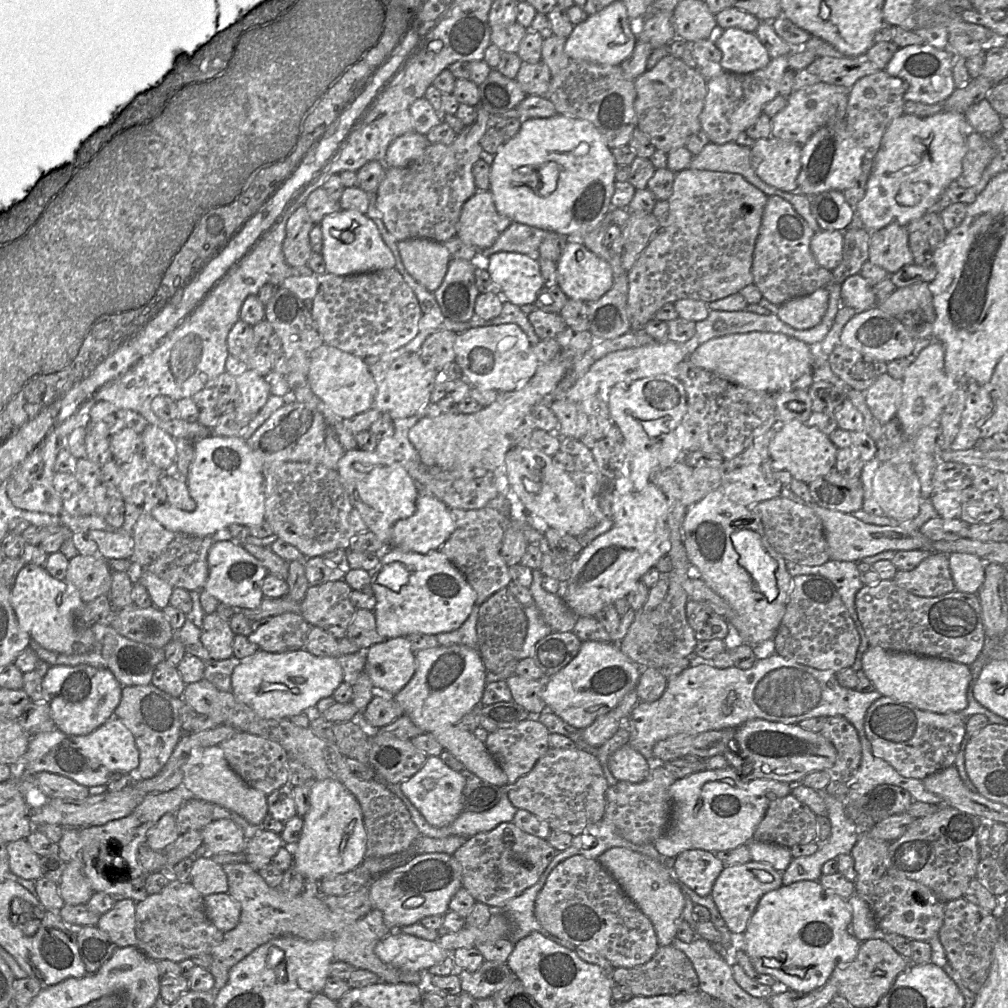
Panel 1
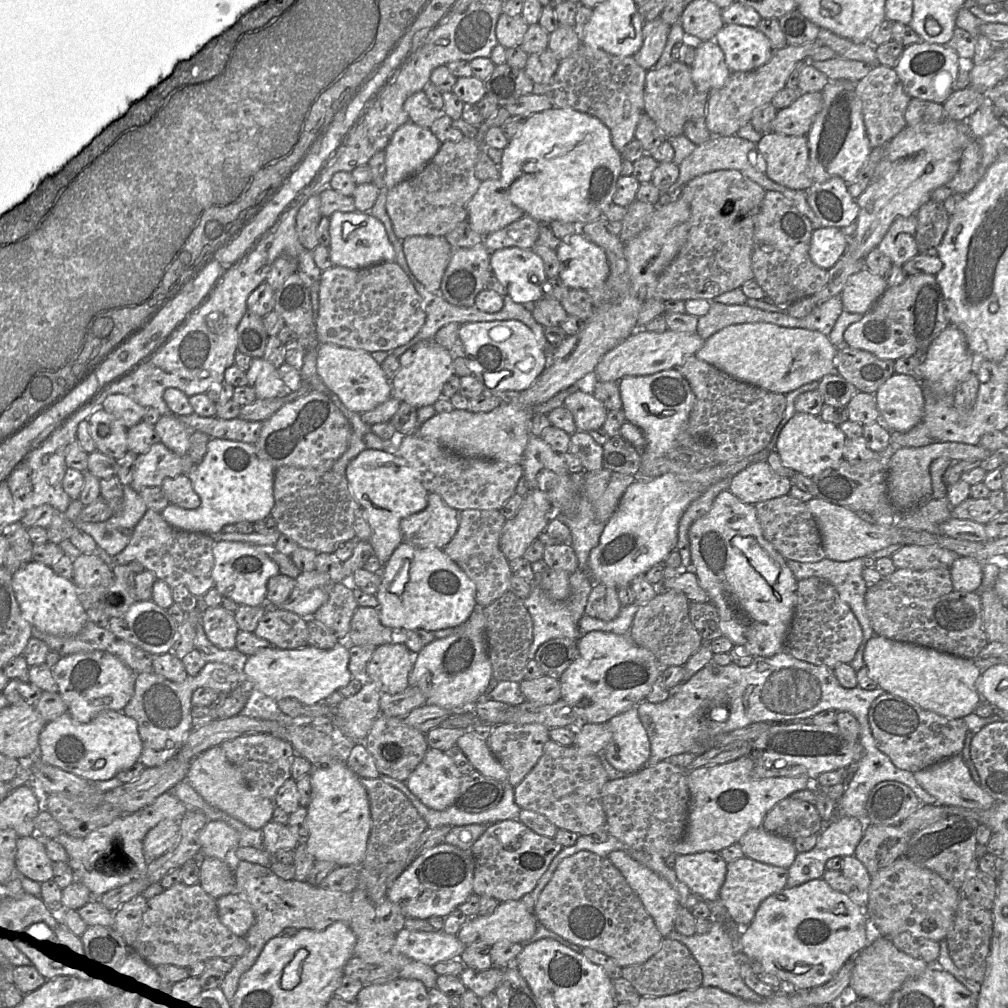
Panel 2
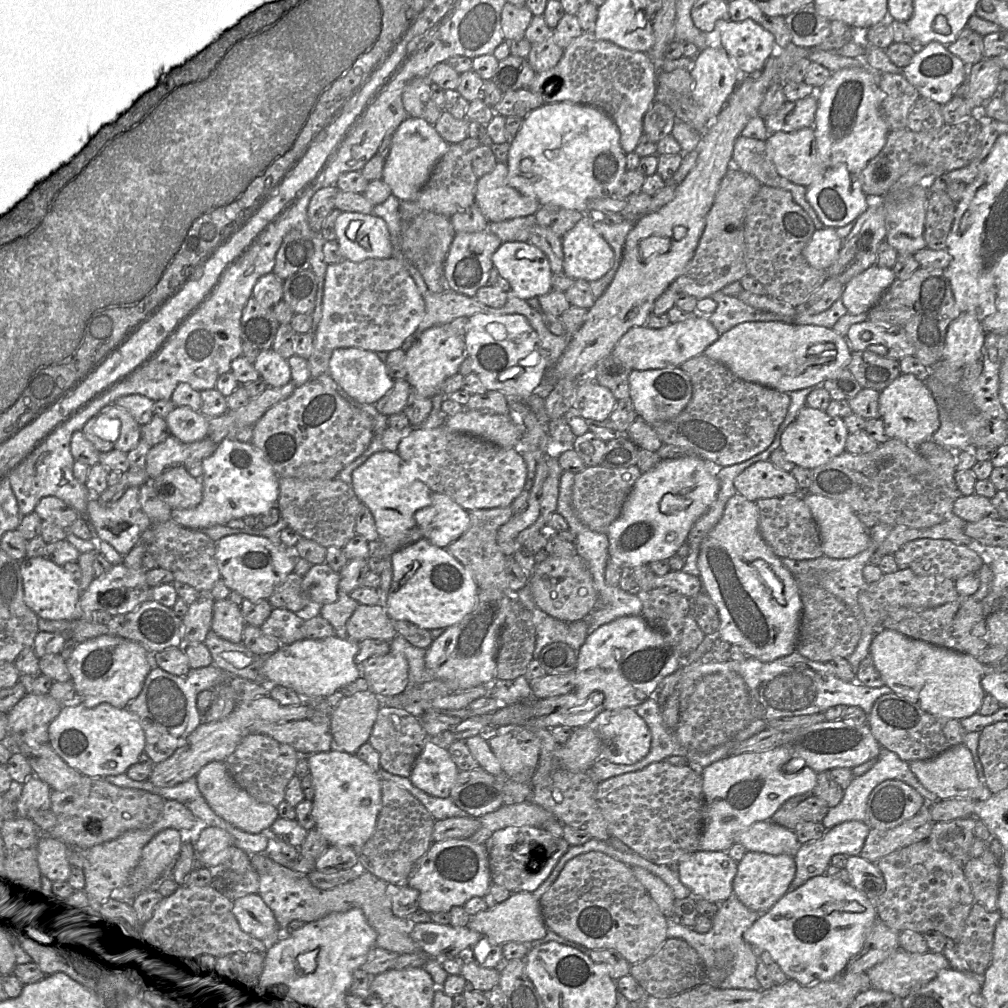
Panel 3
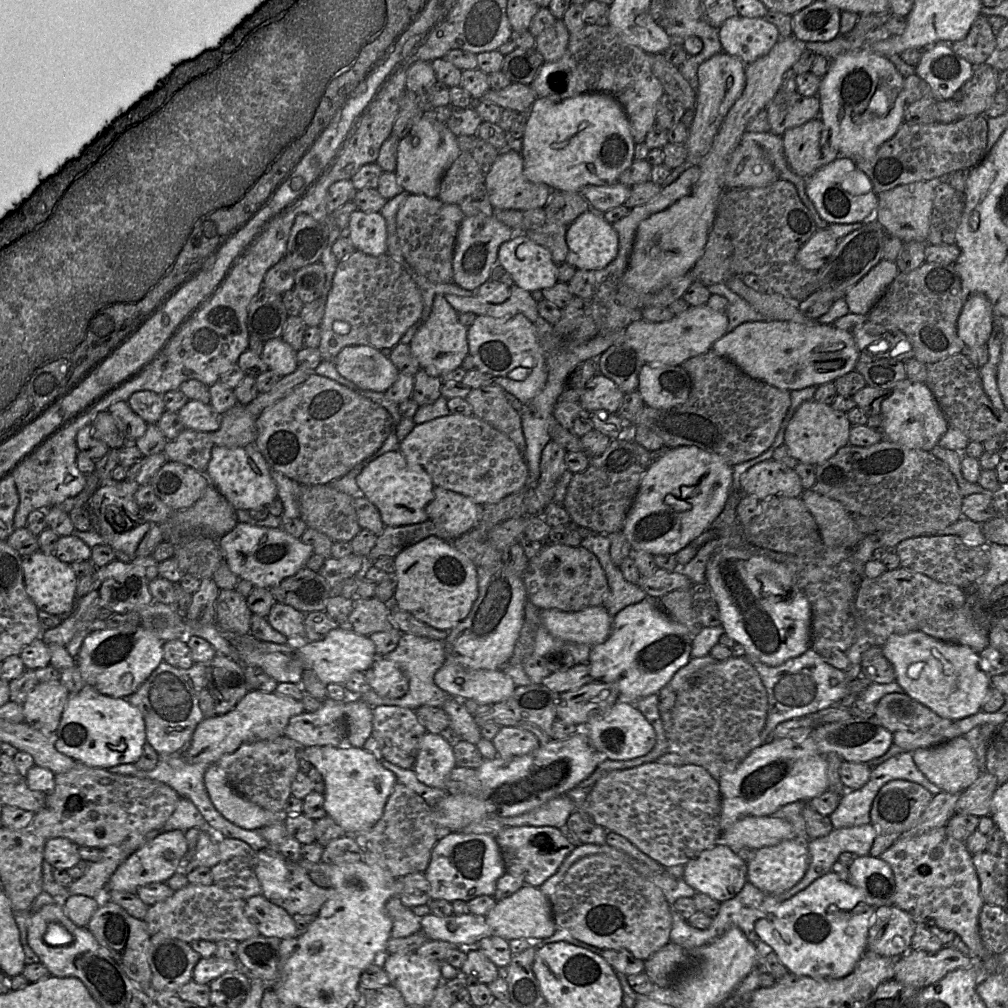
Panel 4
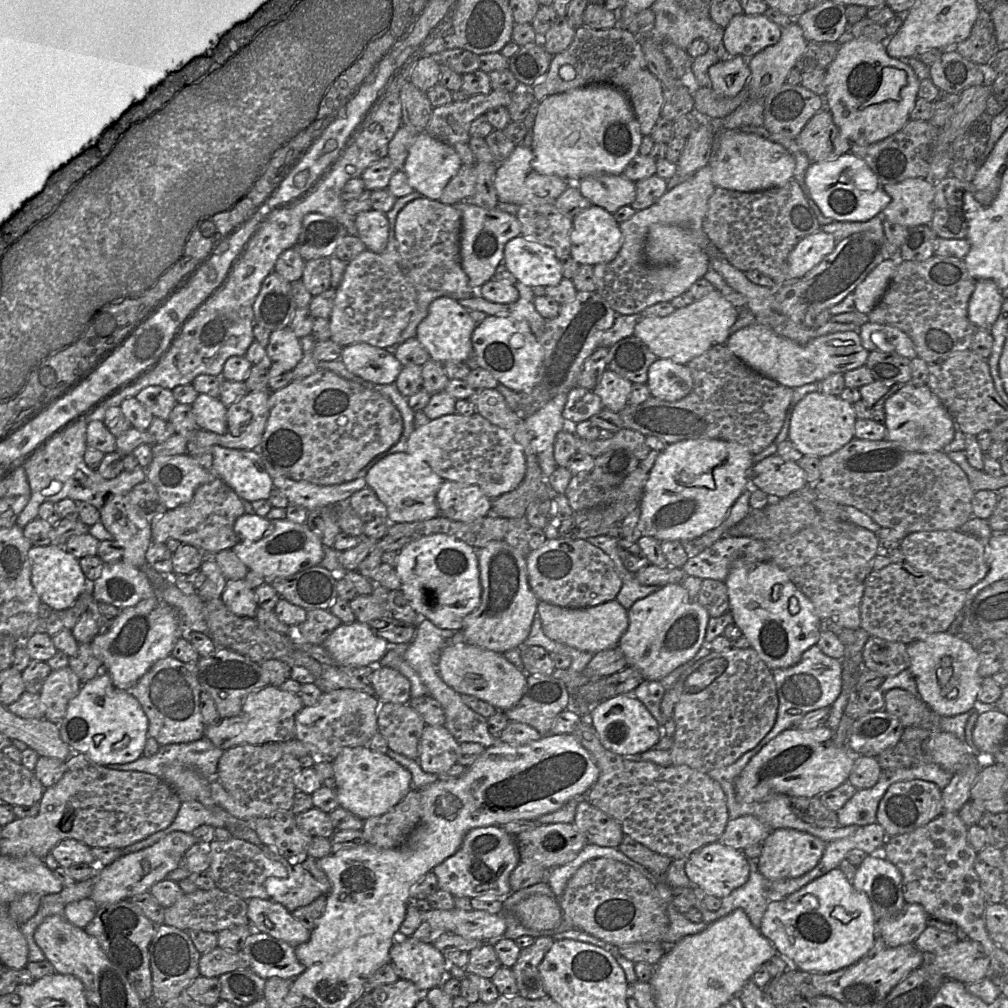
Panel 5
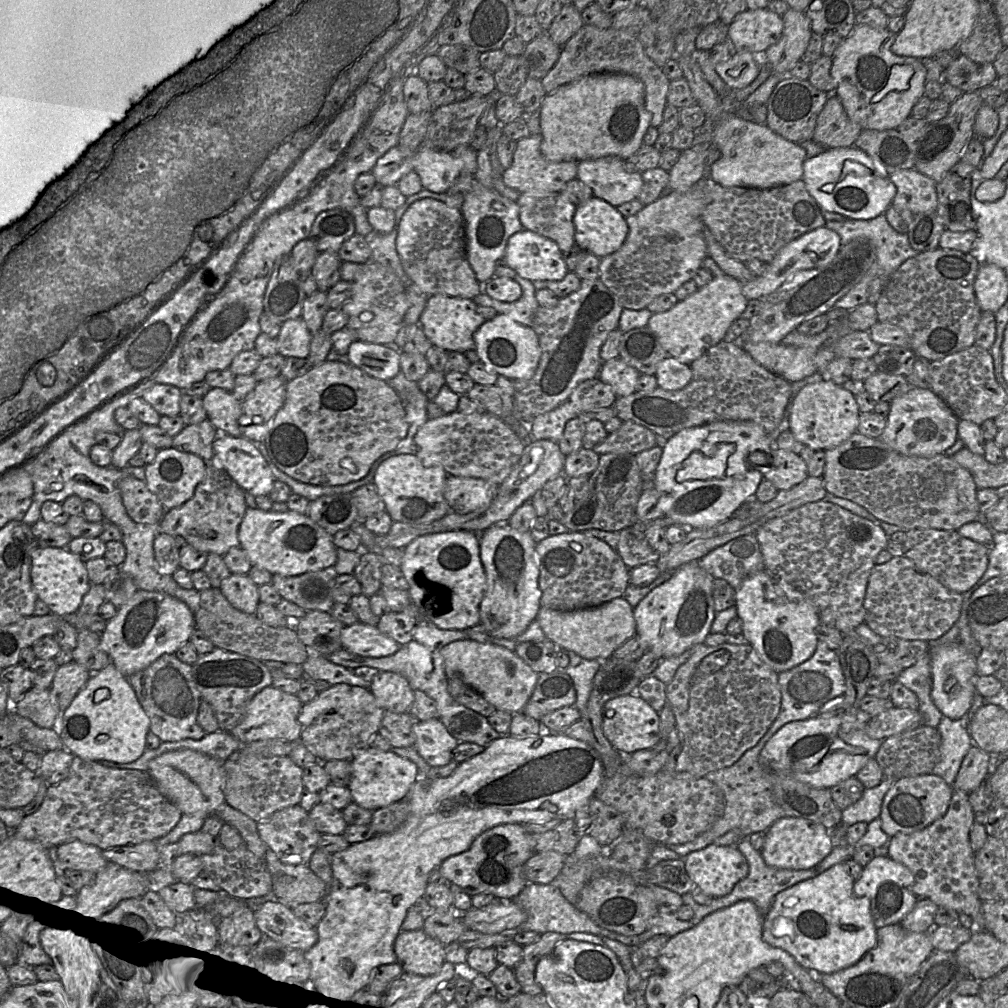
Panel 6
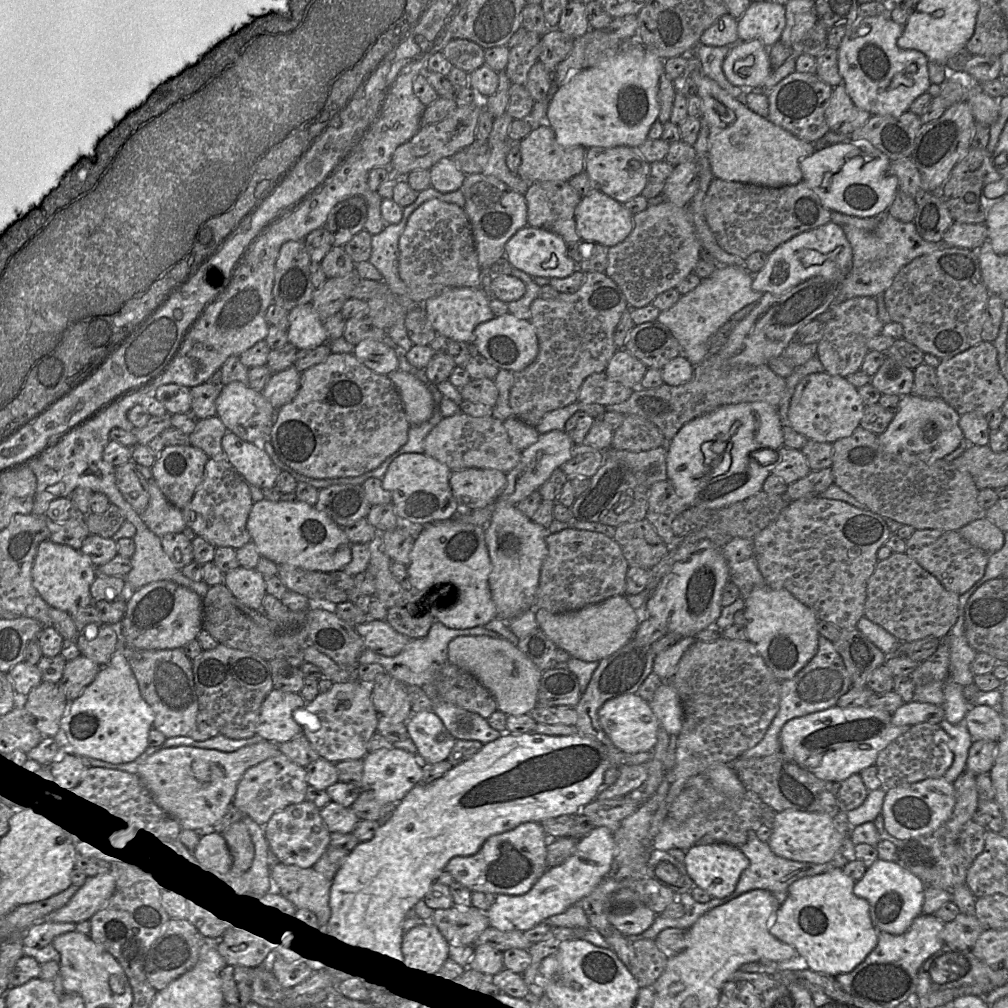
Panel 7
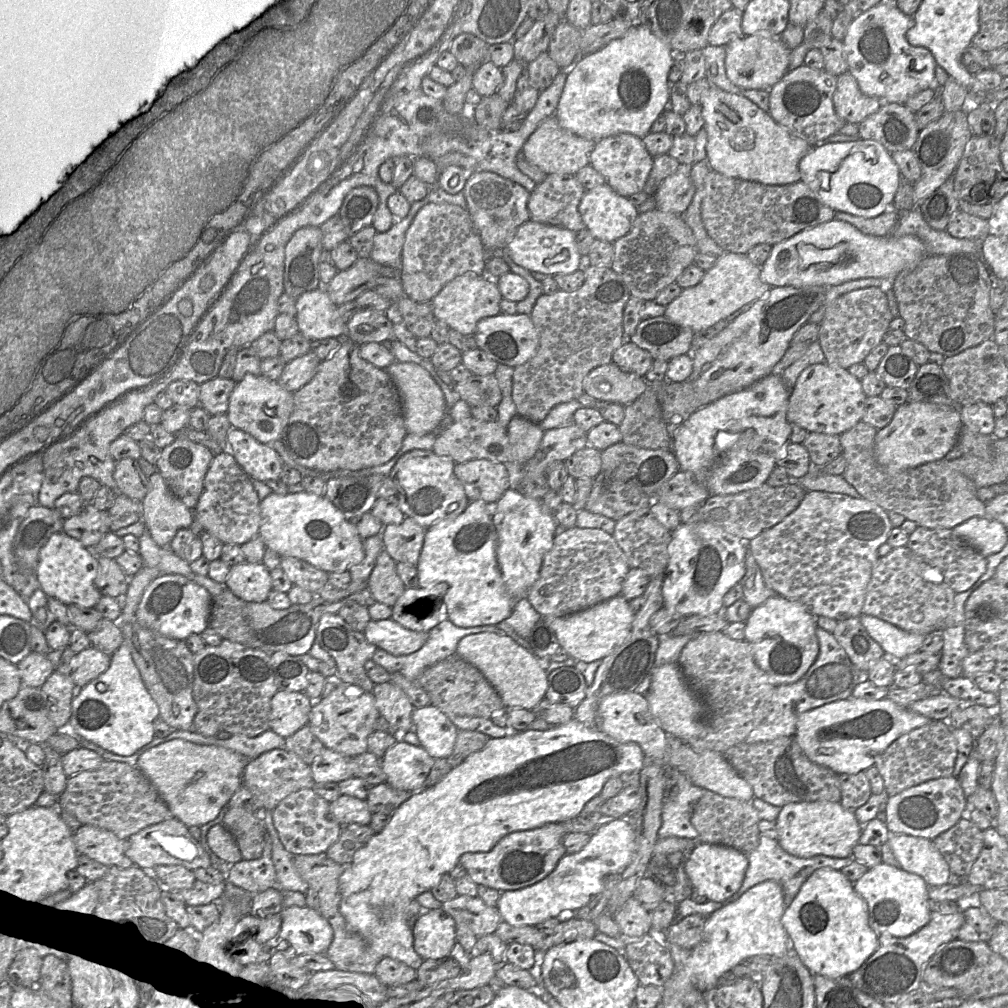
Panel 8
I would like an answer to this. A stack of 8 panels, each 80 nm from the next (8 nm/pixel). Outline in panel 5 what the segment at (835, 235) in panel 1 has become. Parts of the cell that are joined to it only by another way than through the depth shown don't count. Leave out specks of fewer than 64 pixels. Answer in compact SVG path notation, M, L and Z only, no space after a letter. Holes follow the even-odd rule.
M819 230L804 237L790 252L786 262L786 280L798 279L805 275L836 246L832 234Z

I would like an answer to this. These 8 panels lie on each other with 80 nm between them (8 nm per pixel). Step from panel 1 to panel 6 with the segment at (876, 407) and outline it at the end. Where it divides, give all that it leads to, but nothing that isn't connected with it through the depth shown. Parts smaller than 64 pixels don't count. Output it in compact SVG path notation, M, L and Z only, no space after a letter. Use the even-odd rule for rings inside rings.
M909 388L893 398L890 405L886 426L878 439L892 449L908 456L934 456L958 439L959 419L930 388Z

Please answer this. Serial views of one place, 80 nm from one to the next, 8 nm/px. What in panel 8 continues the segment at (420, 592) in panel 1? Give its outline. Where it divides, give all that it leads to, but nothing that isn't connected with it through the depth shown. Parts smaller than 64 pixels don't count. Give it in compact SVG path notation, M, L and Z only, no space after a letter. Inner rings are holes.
M483 500L472 501L459 515L438 521L426 529L423 547L416 564L418 585L421 588L446 583L443 593L441 621L449 620L462 628L498 624L512 612L514 600L506 592L497 560L497 533L492 516L496 503Z

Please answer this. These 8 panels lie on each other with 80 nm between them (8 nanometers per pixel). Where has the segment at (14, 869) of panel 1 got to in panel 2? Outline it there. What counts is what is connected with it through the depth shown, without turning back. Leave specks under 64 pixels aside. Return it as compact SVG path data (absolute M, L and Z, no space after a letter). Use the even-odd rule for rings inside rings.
M37 835L18 838L15 857L18 875L43 883L53 879L53 864Z

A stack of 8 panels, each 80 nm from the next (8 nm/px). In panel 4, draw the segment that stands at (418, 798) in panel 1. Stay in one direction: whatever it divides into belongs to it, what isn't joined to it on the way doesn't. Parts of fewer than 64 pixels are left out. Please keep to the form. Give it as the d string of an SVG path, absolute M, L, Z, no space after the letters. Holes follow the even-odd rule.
M425 731L412 767L418 780L427 786L445 789L446 776L455 766L453 745L441 734Z

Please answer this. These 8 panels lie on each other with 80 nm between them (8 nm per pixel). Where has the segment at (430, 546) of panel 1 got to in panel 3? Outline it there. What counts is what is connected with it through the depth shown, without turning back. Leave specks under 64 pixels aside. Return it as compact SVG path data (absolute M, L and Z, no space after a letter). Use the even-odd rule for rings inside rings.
M432 492L432 503L418 510L414 518L423 538L435 546L447 548L468 529L469 512L449 496Z

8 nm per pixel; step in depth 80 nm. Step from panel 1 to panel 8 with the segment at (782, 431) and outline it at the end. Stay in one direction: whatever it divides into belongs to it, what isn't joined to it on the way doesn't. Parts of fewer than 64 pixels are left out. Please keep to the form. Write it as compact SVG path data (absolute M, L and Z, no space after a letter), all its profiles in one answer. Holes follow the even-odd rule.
M826 362L812 364L802 371L795 385L790 389L787 420L808 432L841 435L861 421L865 411L865 401L866 395L862 390L861 380L851 375L848 369L831 366Z

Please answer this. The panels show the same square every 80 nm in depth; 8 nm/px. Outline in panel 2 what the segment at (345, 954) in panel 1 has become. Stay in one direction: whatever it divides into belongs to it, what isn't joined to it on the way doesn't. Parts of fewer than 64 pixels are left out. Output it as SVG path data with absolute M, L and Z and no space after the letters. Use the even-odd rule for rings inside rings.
M245 861L234 862L233 876L235 892L250 904L255 919L245 935L248 949L220 984L229 1000L235 995L240 977L254 965L269 940L287 928L320 931L335 922L344 922L350 927L356 938L353 956L360 958L368 966L392 967L398 971L398 978L419 980L428 989L436 986L438 974L432 966L413 961L396 950L396 934L390 933L376 918L376 905L367 898L366 891L359 888L350 892L324 890L306 881L284 880L274 874L270 866Z

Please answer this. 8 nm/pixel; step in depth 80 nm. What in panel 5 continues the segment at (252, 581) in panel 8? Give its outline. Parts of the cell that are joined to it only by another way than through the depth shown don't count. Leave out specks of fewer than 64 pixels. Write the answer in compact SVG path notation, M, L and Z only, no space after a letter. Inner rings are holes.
M244 579L229 580L222 592L221 600L237 616L255 618L258 608L254 589Z

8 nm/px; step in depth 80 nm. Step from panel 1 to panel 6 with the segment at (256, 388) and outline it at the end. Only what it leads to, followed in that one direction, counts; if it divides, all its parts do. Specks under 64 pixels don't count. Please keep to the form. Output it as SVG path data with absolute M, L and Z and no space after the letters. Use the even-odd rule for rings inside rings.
M290 317L277 337L278 353L284 357L308 358L312 337L302 318Z

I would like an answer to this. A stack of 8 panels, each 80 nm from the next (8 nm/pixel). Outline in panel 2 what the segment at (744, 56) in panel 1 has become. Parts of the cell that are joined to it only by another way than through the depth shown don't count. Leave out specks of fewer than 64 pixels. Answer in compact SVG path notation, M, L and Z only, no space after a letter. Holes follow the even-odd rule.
M724 24L714 37L731 72L759 68L771 58L771 42L758 28Z

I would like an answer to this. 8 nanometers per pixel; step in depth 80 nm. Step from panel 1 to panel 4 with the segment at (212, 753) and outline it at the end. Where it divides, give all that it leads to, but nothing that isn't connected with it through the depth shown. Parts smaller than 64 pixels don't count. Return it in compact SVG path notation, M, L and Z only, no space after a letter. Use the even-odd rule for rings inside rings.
M210 764L204 774L204 783L208 795L220 814L231 823L246 830L258 830L269 824L284 820L286 814L281 811L264 809L238 794L228 783L224 771L218 764Z

